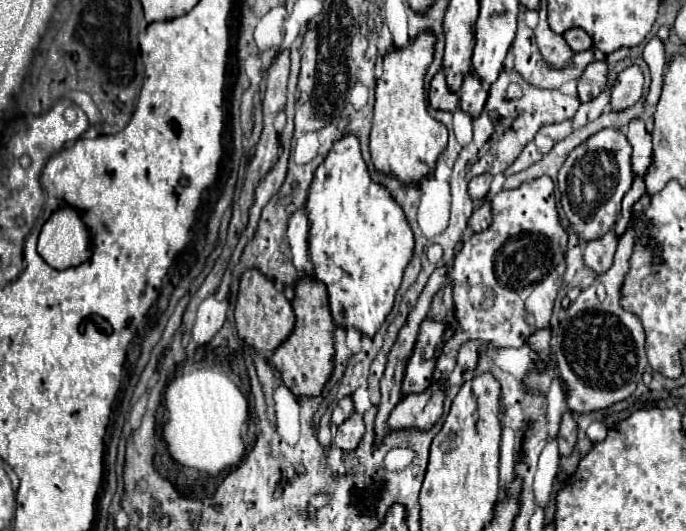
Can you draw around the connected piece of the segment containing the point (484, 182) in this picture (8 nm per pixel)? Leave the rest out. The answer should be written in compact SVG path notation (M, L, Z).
M483 174L483 176L477 176L469 182L469 196L475 200L475 198L485 198L489 194L489 186L491 186L491 180L493 176L489 174Z

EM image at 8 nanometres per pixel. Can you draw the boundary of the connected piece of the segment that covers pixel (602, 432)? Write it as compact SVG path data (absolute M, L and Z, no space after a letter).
M593 422L589 428L587 428L587 436L591 442L601 442L605 436L607 436L607 426L603 422Z

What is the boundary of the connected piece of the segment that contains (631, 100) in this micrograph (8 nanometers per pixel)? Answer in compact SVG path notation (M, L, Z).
M637 64L625 68L615 84L613 84L613 92L611 92L611 108L621 112L631 108L643 94L643 72Z

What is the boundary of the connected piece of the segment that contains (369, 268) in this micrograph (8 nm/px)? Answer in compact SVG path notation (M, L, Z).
M353 134L339 138L329 156L317 168L315 178L307 196L307 216L309 216L309 256L315 266L315 278L327 286L331 316L337 326L347 328L355 326L365 336L375 336L379 326L385 322L387 314L393 308L395 294L399 290L405 266L413 256L413 232L407 224L407 218L395 198L385 190L383 184L377 184L367 170L367 164L361 156L359 140Z

